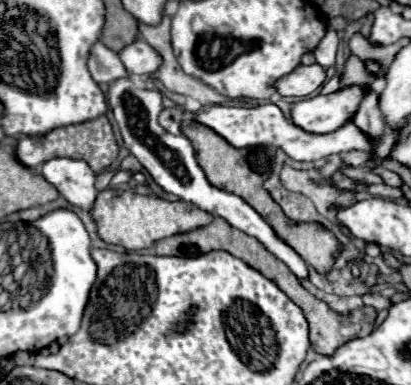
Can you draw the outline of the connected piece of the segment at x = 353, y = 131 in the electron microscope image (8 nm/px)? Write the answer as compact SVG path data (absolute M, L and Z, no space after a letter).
M265 104L257 108L225 108L225 106L205 106L203 112L197 114L197 122L213 128L217 134L221 134L231 146L235 148L251 148L251 146L279 146L283 148L293 160L319 160L327 158L331 154L341 154L347 150L373 150L379 158L387 158L389 150L395 144L395 134L387 132L381 140L373 142L369 140L353 122L341 126L335 132L329 134L311 134L305 132L303 128L295 126L291 120L283 116L279 106L275 104Z

